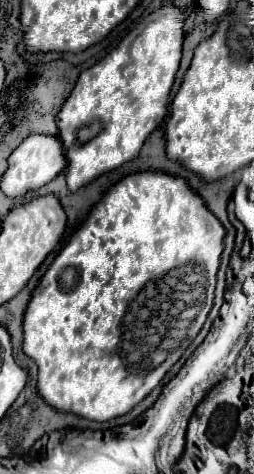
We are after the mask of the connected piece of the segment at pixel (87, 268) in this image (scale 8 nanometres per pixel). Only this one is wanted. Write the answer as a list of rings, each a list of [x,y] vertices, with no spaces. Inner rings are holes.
[[[165,172],[129,174],[96,205],[33,292],[23,322],[23,352],[39,368],[37,388],[49,406],[107,422],[133,410],[199,334],[213,306],[225,228],[183,178]]]

